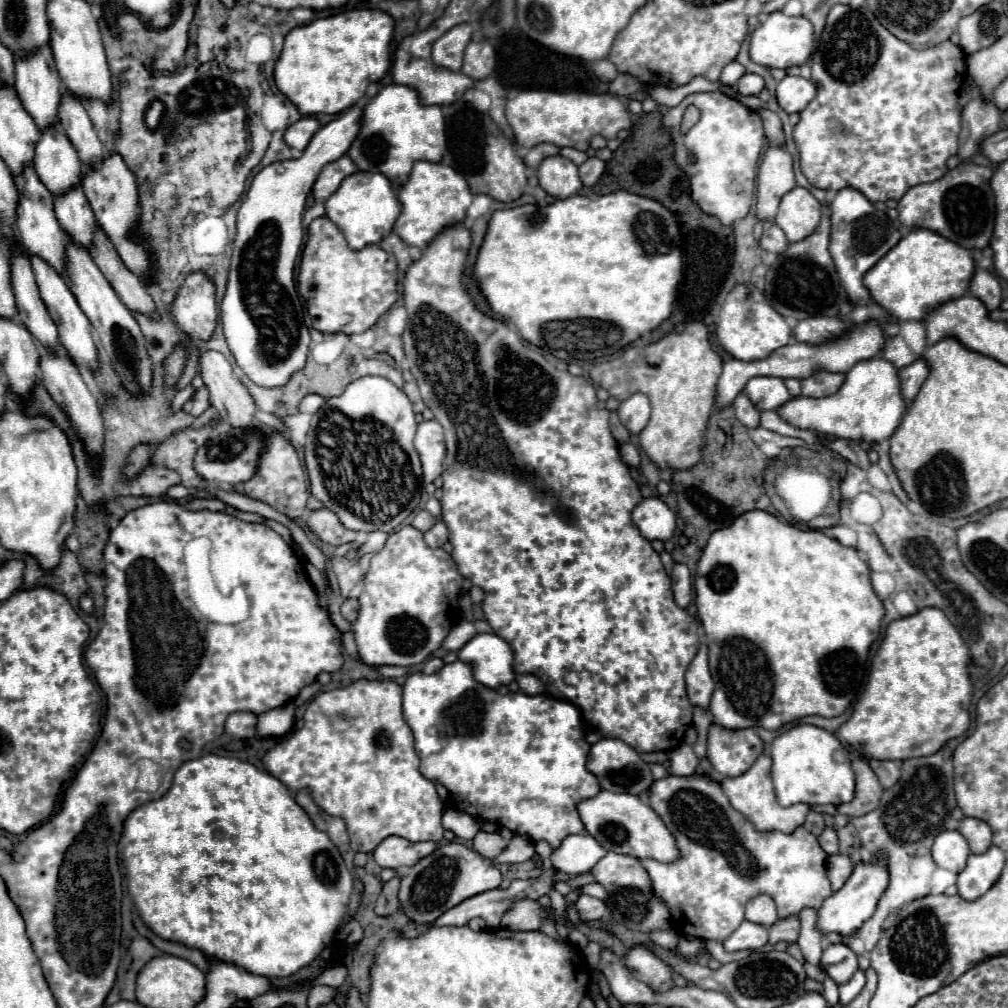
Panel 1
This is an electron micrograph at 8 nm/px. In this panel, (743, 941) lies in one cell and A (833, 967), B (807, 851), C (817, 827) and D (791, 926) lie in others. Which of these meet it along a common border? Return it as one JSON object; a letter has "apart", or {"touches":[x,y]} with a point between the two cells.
{"A":"apart","B":{"touches":[733,931]},"C":"apart","D":{"touches":[767,937]}}

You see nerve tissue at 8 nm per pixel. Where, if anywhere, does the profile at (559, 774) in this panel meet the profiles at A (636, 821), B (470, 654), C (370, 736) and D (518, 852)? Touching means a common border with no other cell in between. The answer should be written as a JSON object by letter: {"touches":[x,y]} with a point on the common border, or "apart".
{"A":{"touches":[578,810]},"B":{"touches":[473,675]},"C":{"touches":[413,737]},"D":{"touches":[525,837]}}

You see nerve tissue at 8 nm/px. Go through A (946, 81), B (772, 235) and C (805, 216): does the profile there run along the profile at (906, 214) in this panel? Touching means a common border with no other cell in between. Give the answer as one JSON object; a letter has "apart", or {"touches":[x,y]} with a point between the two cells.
{"A":{"touches":[923,183]},"B":"apart","C":"apart"}

